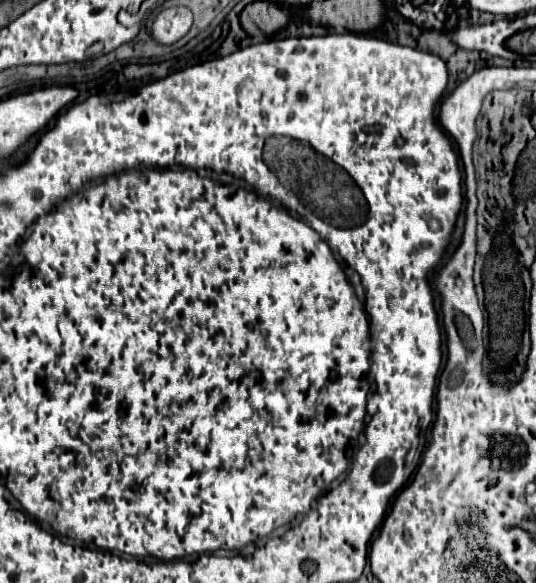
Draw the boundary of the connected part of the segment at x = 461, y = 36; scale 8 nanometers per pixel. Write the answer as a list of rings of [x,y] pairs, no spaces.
[[[502,19],[502,21],[488,23],[488,25],[458,27],[450,33],[450,39],[452,39],[452,43],[456,43],[462,49],[486,51],[490,55],[514,61],[514,59],[518,59],[518,55],[504,47],[504,41],[510,35],[512,35],[512,19]]]

